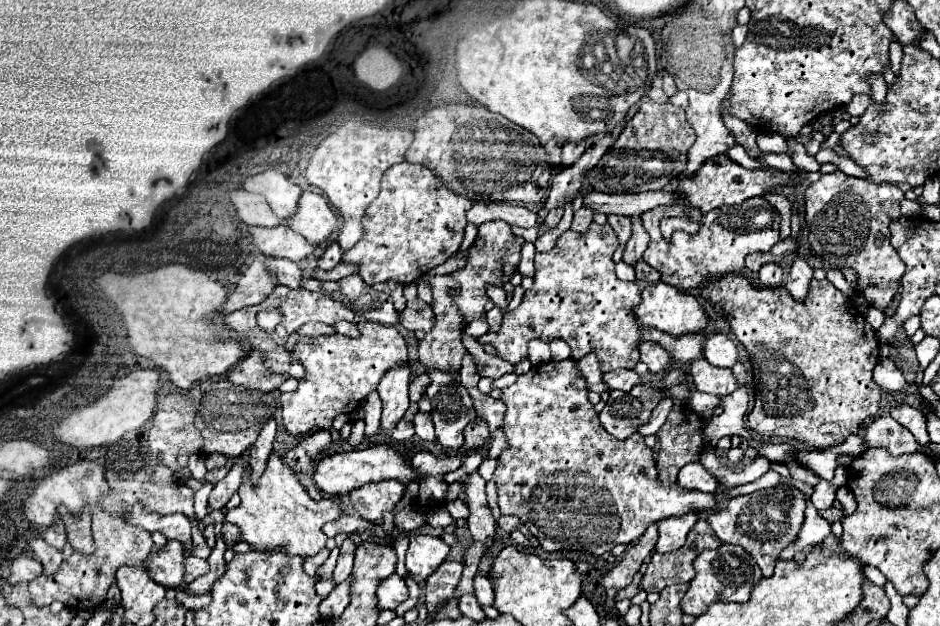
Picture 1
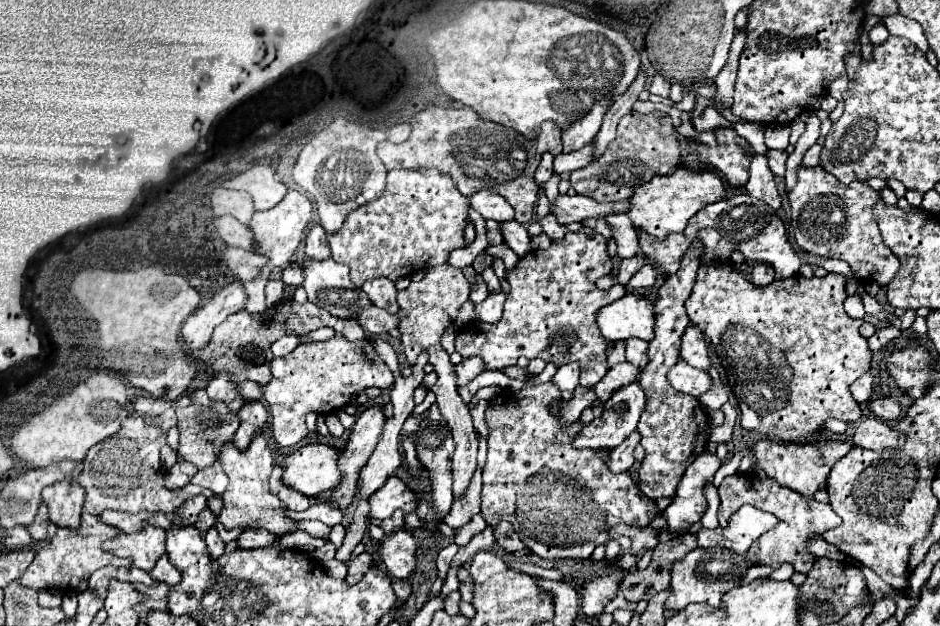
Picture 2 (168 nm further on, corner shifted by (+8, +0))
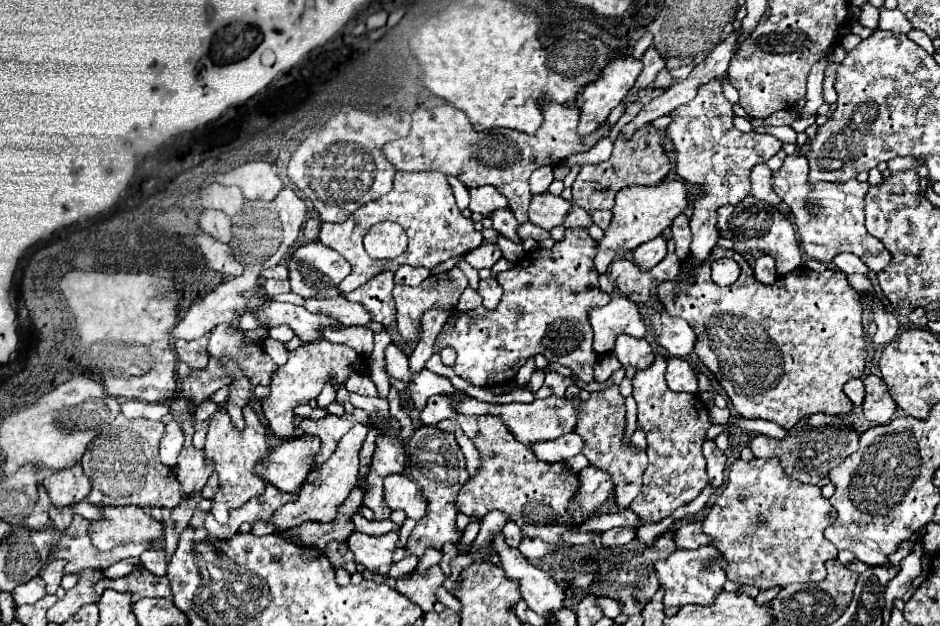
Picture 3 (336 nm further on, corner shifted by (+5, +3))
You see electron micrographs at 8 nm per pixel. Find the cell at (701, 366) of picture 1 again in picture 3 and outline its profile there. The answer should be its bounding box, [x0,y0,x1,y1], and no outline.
[666,359,698,393]

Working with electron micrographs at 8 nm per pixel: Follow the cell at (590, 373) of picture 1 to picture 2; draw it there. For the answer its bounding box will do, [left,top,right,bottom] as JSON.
[553,362,579,400]

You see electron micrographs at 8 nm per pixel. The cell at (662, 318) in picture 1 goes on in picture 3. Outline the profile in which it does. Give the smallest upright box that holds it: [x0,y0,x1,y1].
[588,297,646,355]

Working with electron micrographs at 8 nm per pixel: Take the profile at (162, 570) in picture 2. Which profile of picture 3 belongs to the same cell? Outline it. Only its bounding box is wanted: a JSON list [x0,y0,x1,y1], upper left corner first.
[140,547,168,575]

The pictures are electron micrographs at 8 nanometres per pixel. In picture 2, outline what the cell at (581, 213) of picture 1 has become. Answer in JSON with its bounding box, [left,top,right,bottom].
[539,214,567,240]

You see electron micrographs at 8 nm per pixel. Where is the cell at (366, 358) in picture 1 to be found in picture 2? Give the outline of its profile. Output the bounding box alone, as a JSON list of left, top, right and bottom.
[263,334,395,446]

